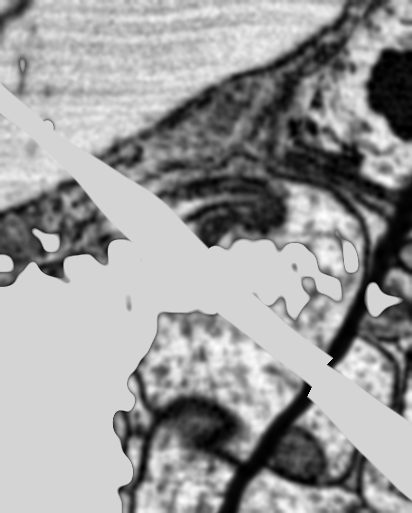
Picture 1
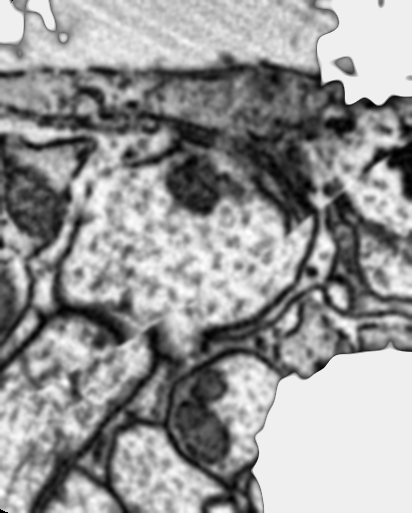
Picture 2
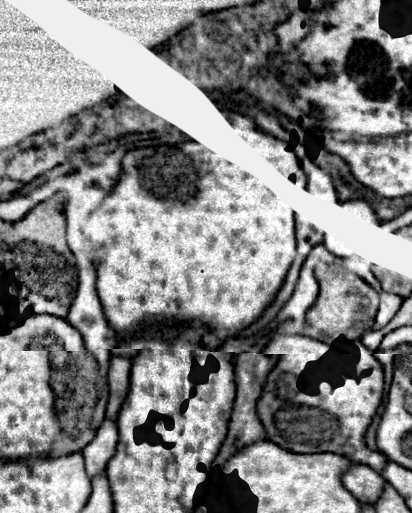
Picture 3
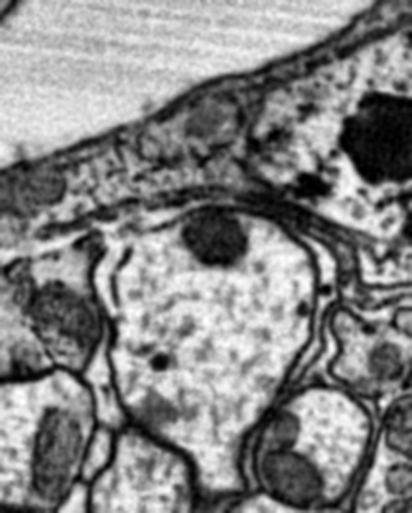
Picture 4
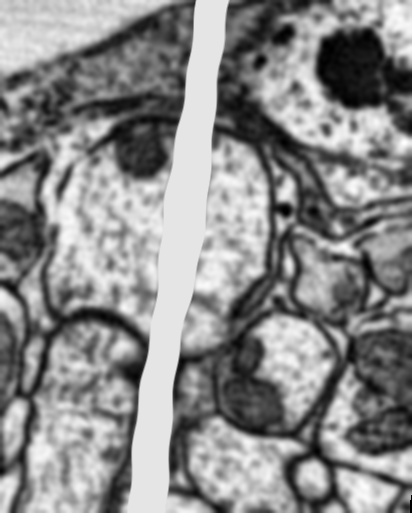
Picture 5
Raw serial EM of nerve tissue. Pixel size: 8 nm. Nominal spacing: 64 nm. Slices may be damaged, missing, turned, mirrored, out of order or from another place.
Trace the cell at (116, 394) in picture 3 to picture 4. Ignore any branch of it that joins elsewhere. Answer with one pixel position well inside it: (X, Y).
(98, 457)

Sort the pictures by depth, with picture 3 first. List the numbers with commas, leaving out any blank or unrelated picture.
3, 2, 5, 1, 4

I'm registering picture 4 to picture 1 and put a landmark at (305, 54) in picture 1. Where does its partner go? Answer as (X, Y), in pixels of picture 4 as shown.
(301, 63)

